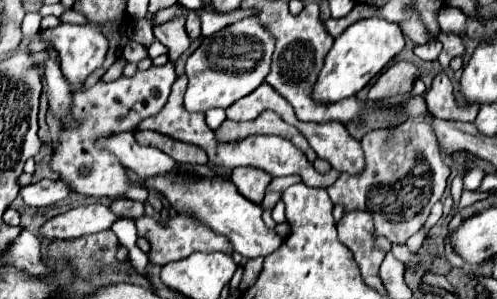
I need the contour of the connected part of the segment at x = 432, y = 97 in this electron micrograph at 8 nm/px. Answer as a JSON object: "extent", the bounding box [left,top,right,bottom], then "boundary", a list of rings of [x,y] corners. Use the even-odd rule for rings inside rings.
{"extent":[425,73,479,121],"boundary":[[[445,73],[433,77],[431,89],[425,93],[425,101],[429,111],[441,119],[457,119],[457,121],[473,121],[479,107],[459,107],[453,99],[451,79]]]}

